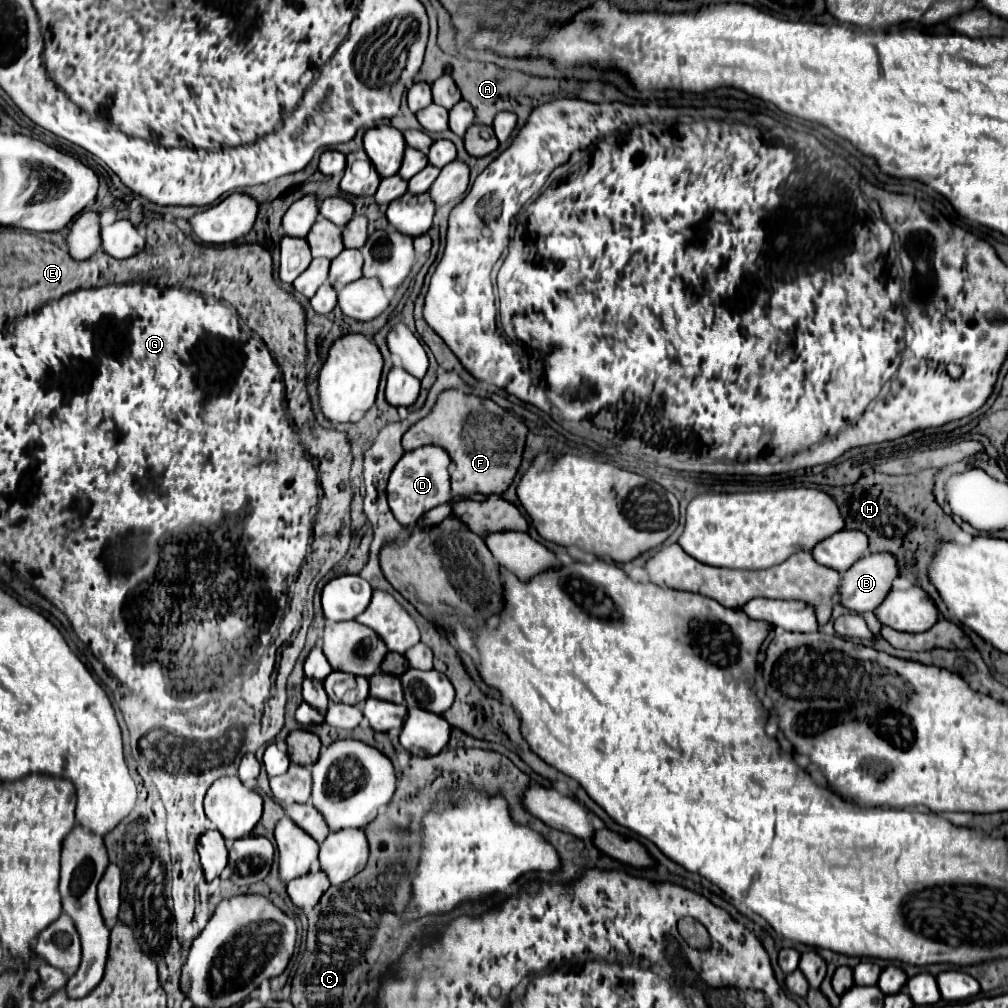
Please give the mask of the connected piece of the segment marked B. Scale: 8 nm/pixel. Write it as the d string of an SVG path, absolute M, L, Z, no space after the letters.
M882 552L866 554L842 574L842 604L860 614L876 610L884 596L888 596L898 572L900 568L896 568L896 560L892 560L892 556L884 556Z

